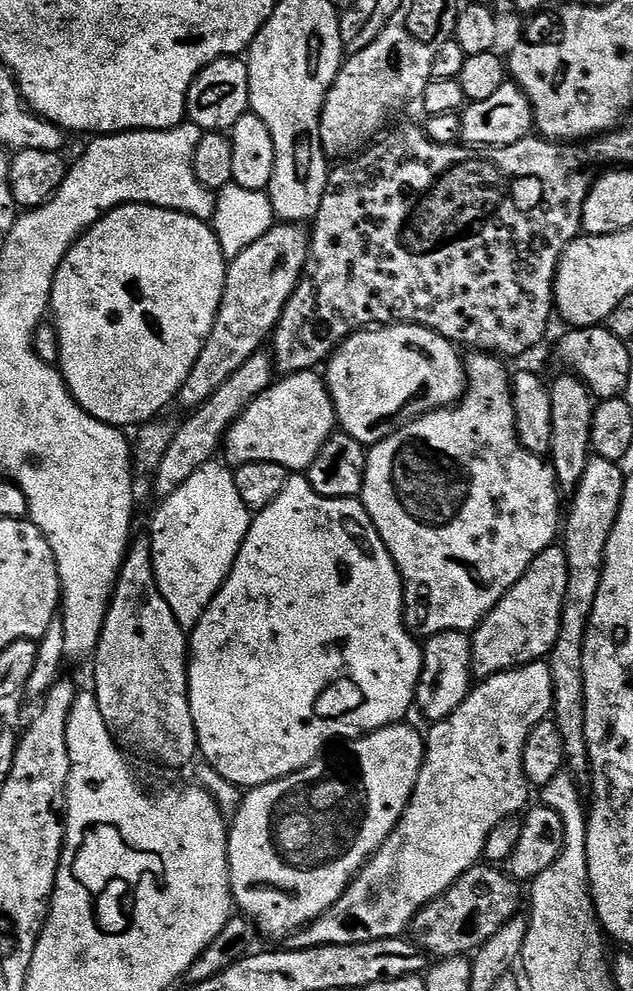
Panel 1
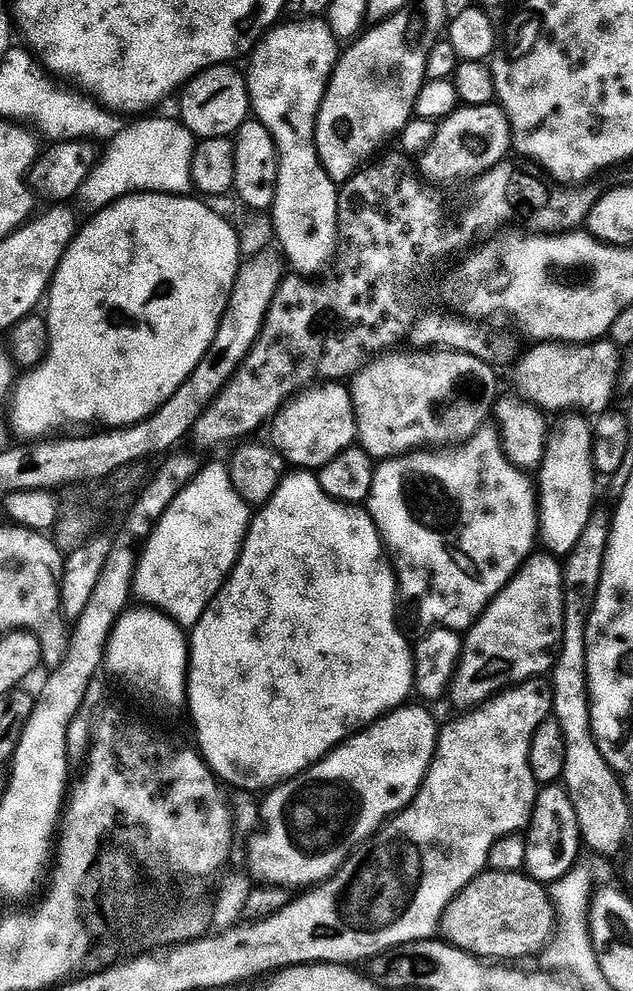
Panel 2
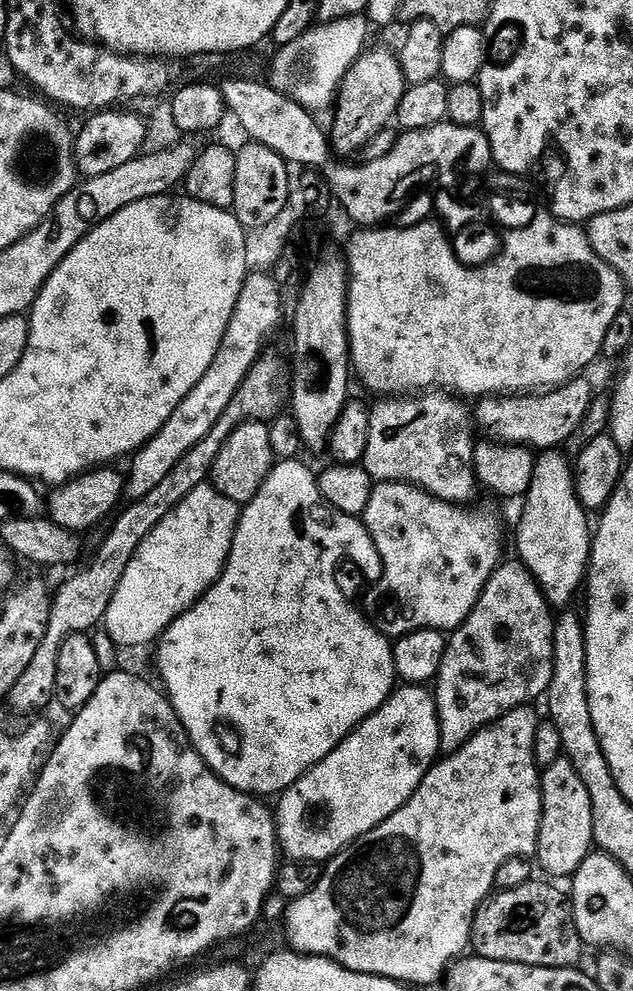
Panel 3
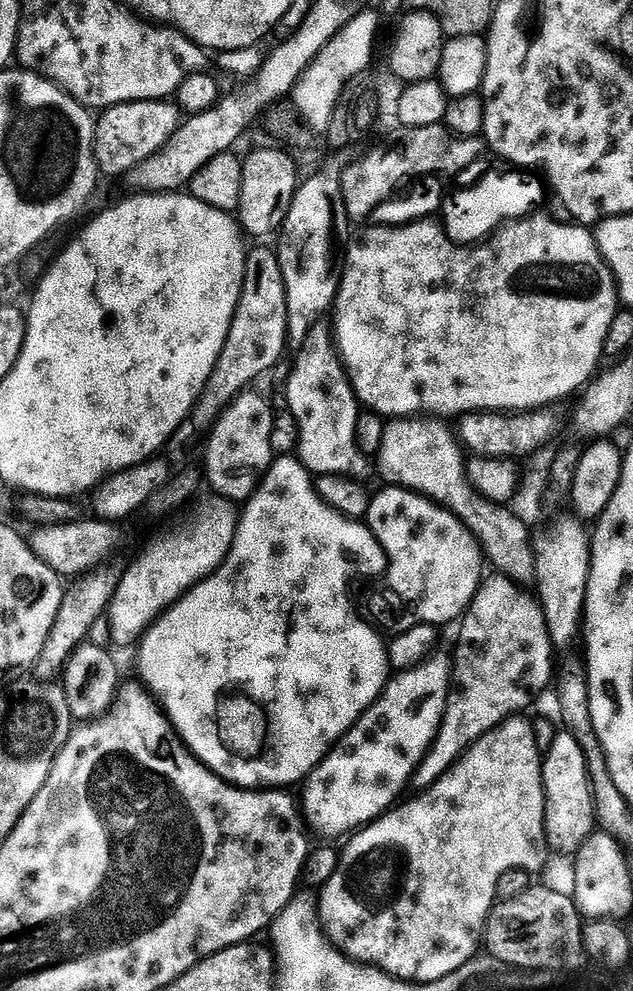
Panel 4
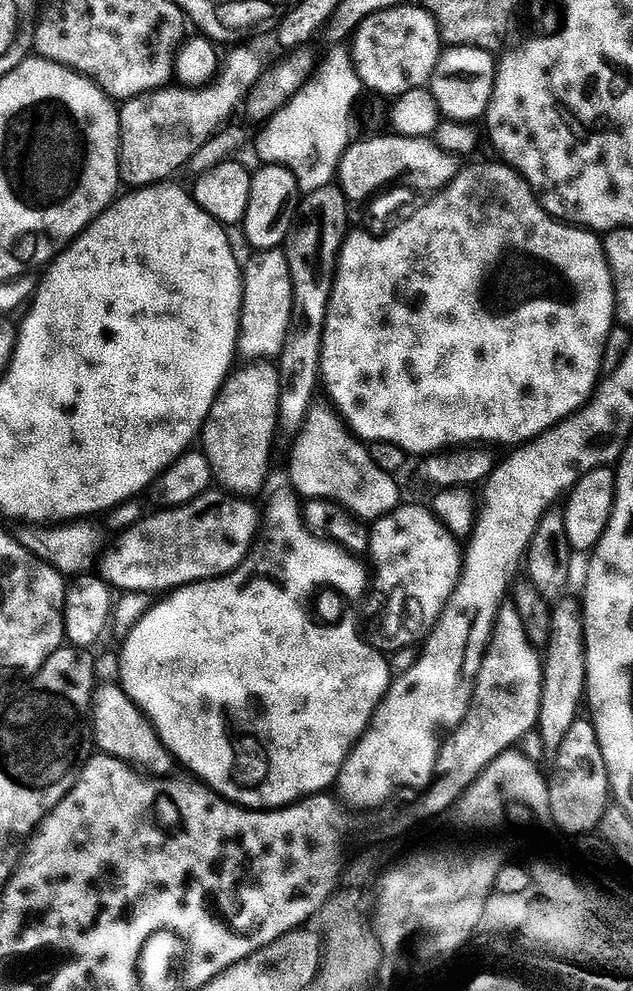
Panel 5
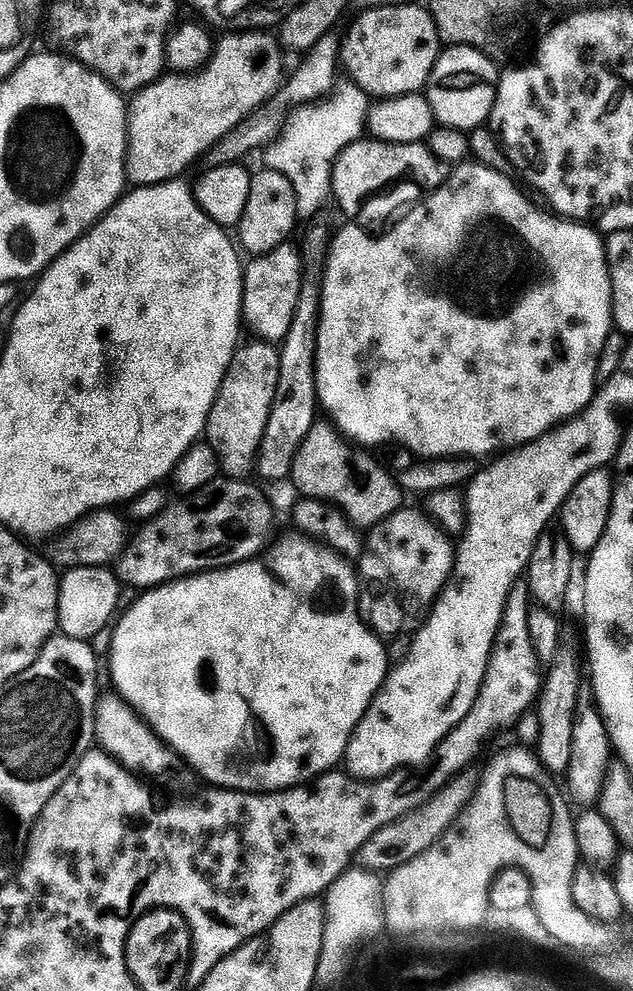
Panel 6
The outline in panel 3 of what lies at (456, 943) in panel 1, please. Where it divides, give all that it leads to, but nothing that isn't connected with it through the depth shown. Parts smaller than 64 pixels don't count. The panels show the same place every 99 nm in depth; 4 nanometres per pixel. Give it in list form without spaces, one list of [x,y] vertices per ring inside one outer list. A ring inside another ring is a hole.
[[[529,882],[505,892],[497,891],[480,905],[472,923],[471,947],[475,955],[534,967],[575,968],[580,964],[580,955],[586,951],[586,945],[576,929],[571,899],[565,893],[563,896],[552,884],[536,883]]]

